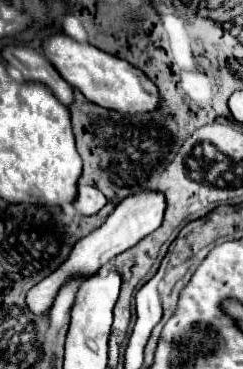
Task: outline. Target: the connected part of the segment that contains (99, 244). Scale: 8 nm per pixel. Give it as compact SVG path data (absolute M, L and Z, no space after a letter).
M147 191L147 193L139 193L139 195L131 195L131 197L123 199L99 229L91 231L75 245L75 249L71 251L67 261L57 271L53 271L49 277L45 277L41 283L37 283L27 293L25 301L27 301L27 307L31 309L31 313L35 313L37 317L45 317L61 287L65 287L73 279L87 279L87 277L95 275L103 265L109 263L111 257L123 253L125 249L133 247L143 237L153 233L163 221L163 211L165 211L165 197L155 191Z

